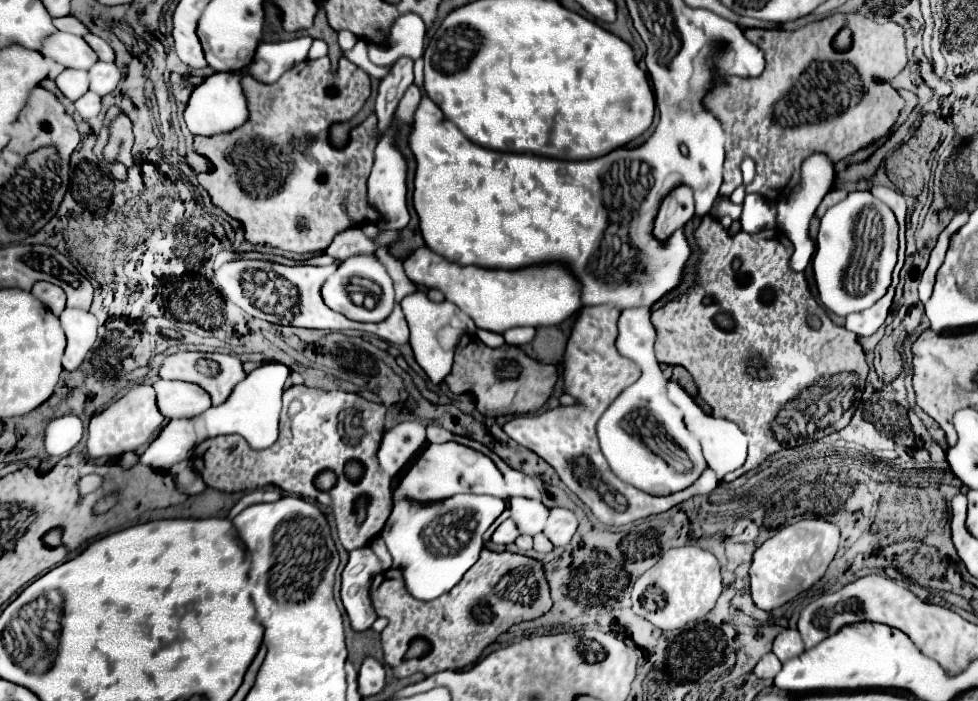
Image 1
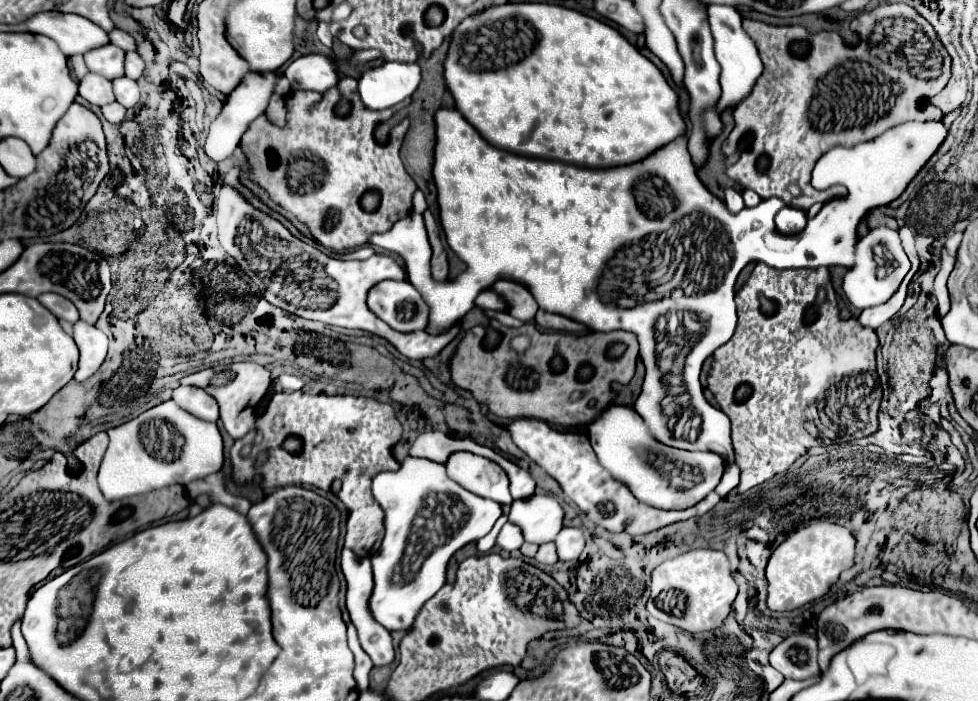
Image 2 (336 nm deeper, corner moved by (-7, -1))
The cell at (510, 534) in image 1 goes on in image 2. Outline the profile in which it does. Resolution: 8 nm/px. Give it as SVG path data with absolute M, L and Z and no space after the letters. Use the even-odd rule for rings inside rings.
M506 523L498 535L498 545L504 549L504 551L514 551L514 549L520 549L520 545L524 543L524 537L522 537L522 531L520 527L512 525L512 523Z

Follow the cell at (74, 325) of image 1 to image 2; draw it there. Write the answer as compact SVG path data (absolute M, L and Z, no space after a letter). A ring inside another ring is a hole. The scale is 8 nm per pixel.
M80 319L74 323L74 341L80 349L80 365L78 365L74 379L86 381L102 365L106 351L108 351L108 337L94 325L84 323Z

